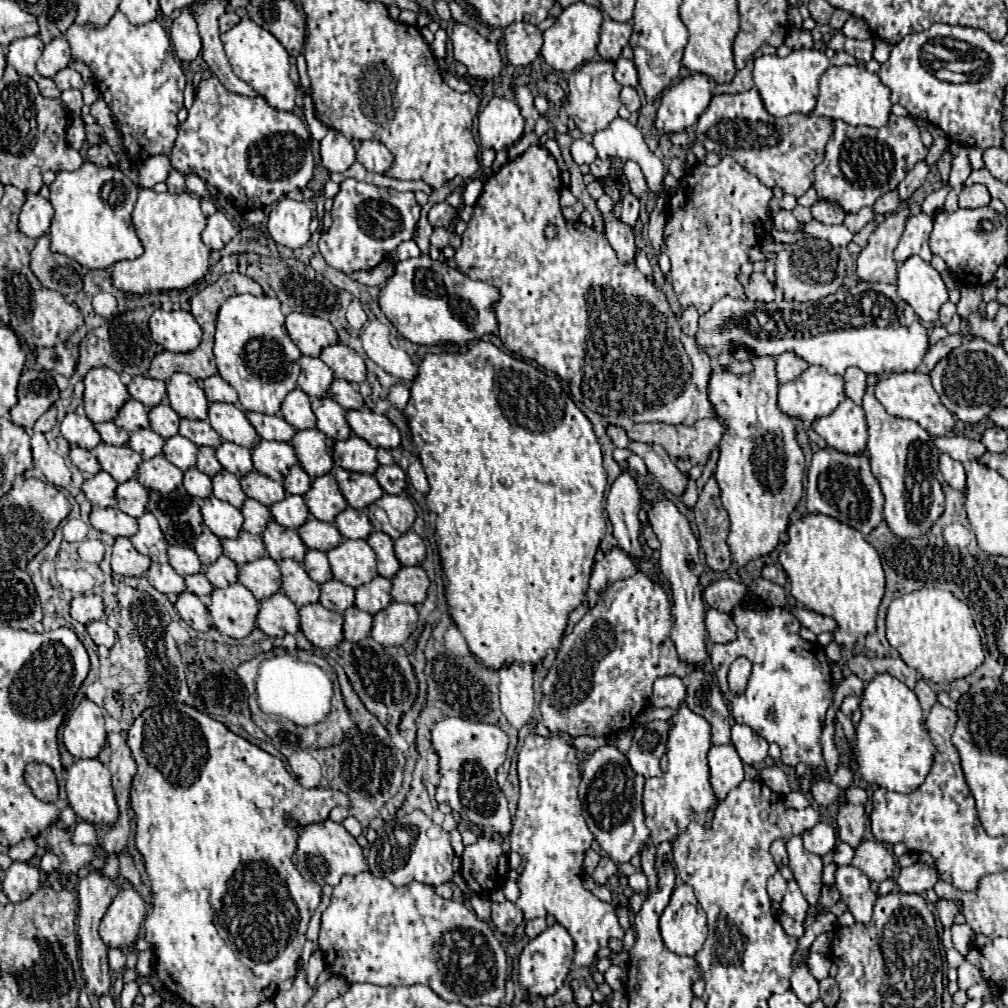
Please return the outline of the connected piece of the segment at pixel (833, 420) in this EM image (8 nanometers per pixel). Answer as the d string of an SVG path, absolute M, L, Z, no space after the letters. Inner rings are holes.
M845 398L843 404L831 414L817 418L813 422L815 432L827 442L827 446L847 452L861 454L867 444L867 422L865 412L851 398Z

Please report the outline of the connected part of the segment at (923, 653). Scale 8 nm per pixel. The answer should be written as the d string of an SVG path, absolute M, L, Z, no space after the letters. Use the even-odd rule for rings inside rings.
M921 588L893 600L887 610L887 640L891 648L895 648L901 654L903 662L915 668L927 682L953 682L973 674L983 664L981 636L971 618L971 610L965 602L955 598L949 590Z

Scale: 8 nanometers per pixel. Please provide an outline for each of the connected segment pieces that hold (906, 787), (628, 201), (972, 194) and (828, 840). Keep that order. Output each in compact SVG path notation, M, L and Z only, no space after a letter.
M879 674L865 686L861 698L863 718L857 724L857 766L867 782L875 782L887 790L909 794L931 772L935 746L923 726L923 710L913 690L903 682Z
M627 194L623 198L623 216L621 216L621 220L627 222L629 226L635 226L637 218L639 218L639 200L633 194Z
M983 184L965 186L959 194L959 208L981 208L987 206L991 200L989 190Z
M819 822L815 828L811 828L803 834L805 850L811 854L817 854L817 856L825 856L825 854L833 852L835 842L837 842L835 828L829 824L823 824L823 822Z

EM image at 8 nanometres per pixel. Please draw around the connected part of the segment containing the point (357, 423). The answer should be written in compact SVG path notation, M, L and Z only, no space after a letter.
M347 410L345 414L353 434L367 440L373 448L397 448L401 442L397 426L383 414L375 414L373 410Z

